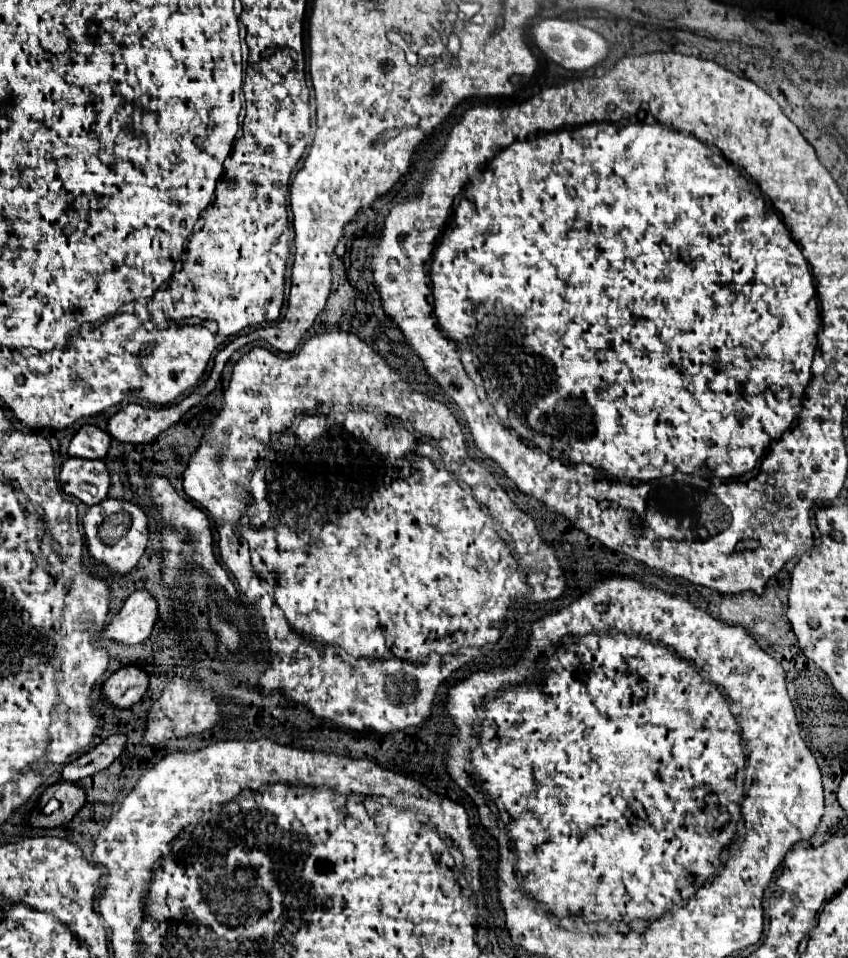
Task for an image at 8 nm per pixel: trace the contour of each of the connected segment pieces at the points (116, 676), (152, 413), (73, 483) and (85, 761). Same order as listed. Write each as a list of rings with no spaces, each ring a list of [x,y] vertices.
[[[127,665],[103,681],[101,697],[117,709],[129,709],[145,695],[147,681],[149,677],[145,671],[135,665]]]
[[[193,393],[181,403],[147,409],[137,403],[131,403],[109,419],[107,433],[121,443],[151,443],[161,431],[177,423],[181,415],[201,399],[201,393]]]
[[[67,459],[61,465],[59,483],[63,493],[77,497],[85,505],[97,505],[107,497],[109,471],[103,461]]]
[[[111,735],[105,741],[101,741],[97,747],[91,747],[87,753],[83,753],[81,757],[77,757],[75,761],[67,763],[63,767],[63,781],[79,781],[83,777],[89,777],[93,773],[103,771],[105,767],[109,767],[125,749],[125,735]]]

